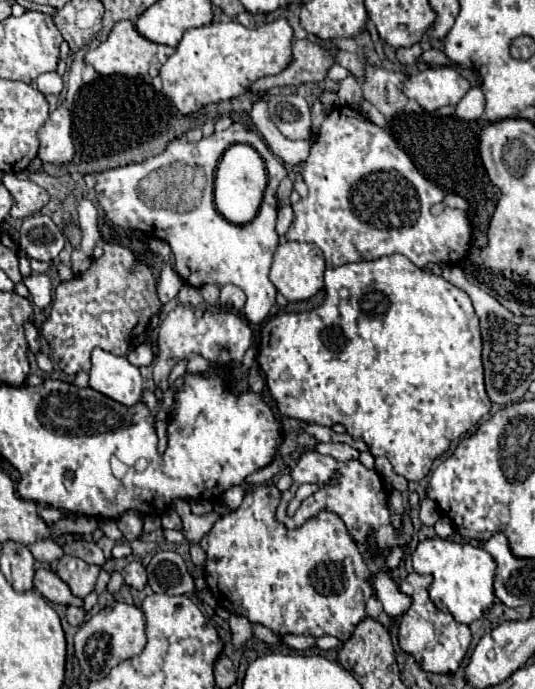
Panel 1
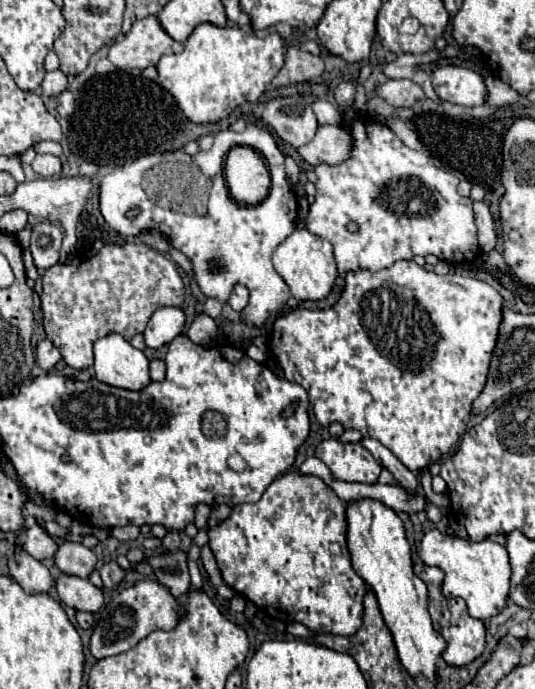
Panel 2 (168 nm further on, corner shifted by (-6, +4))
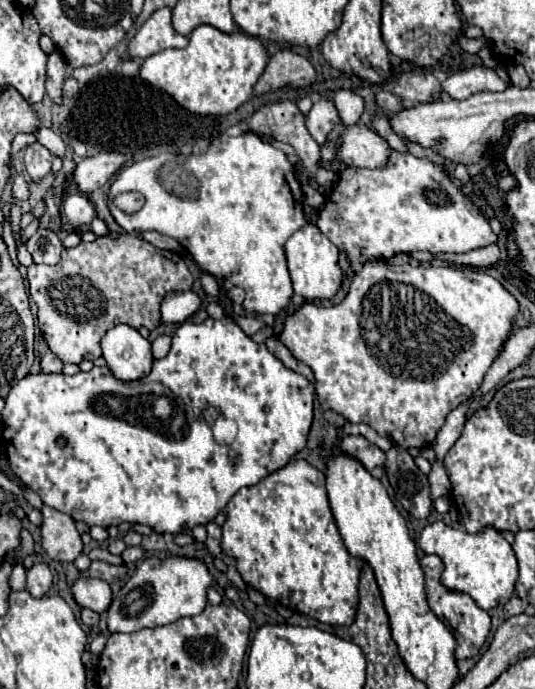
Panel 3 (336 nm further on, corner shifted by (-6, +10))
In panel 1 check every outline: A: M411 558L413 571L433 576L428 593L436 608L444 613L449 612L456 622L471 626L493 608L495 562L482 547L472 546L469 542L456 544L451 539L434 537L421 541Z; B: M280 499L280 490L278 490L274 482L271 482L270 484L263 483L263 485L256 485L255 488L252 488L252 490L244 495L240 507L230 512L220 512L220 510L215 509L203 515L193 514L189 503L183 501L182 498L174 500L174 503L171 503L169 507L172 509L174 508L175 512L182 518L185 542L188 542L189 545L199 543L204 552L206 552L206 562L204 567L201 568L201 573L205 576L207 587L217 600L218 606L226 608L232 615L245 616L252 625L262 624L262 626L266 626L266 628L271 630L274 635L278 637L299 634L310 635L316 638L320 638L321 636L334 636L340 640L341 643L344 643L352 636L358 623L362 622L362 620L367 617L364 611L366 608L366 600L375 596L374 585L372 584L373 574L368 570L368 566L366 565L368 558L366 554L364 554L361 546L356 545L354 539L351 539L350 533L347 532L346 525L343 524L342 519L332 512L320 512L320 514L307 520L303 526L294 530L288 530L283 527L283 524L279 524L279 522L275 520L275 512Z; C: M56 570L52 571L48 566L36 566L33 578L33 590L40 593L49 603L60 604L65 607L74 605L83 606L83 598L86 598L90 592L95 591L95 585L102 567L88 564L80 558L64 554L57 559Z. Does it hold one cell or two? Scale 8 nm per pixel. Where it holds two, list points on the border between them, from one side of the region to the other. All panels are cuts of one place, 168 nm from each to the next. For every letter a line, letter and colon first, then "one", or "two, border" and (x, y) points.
A: one
B: two, border (222, 512), (210, 528), (199, 543)
C: two, border (55, 570), (55, 573), (69, 587), (71, 593), (82, 598)

